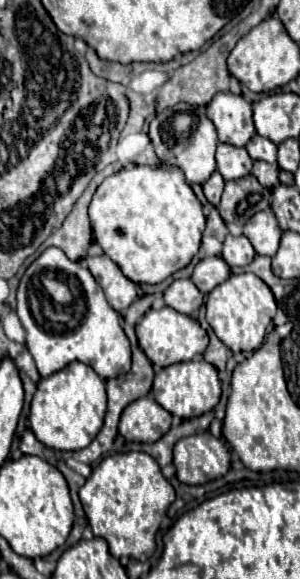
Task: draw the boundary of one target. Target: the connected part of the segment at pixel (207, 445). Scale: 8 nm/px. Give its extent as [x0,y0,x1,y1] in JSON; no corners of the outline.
[173,431,231,485]

